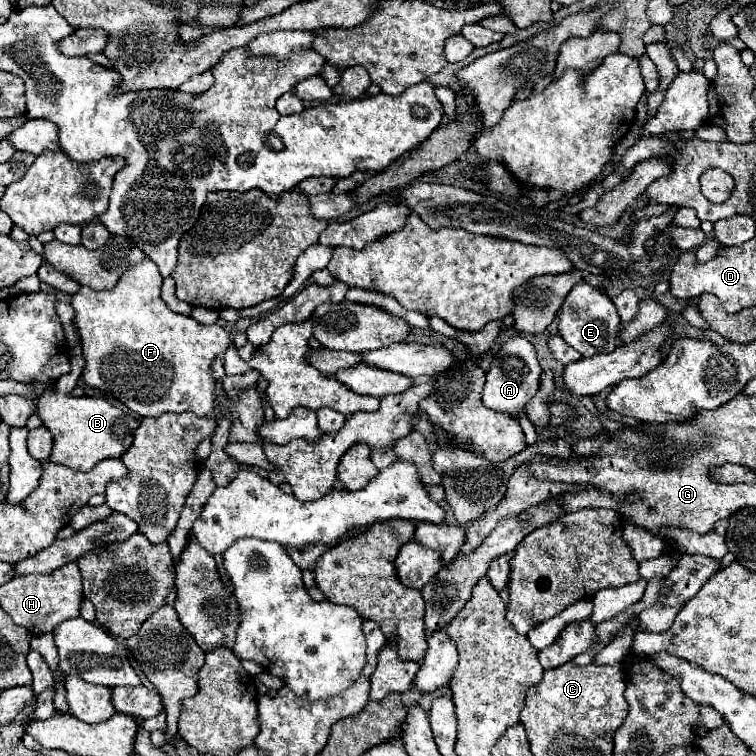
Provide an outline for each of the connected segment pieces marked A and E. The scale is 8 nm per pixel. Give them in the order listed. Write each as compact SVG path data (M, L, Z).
M523 335L511 337L507 343L501 345L501 349L493 357L491 369L487 373L487 383L483 389L483 405L493 411L503 411L517 417L521 411L525 411L525 405L537 393L539 375L541 375L541 367L535 357L533 345Z
M591 285L573 287L569 297L563 301L563 307L559 309L559 335L571 347L575 347L583 357L611 353L617 347L619 325L621 325L621 319L617 315L617 307L609 299L609 295Z

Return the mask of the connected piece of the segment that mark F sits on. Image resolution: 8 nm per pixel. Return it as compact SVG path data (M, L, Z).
M143 259L127 269L115 287L105 291L81 287L73 295L73 323L85 357L81 377L85 385L111 393L139 417L185 411L211 417L215 405L211 365L227 351L229 333L221 325L199 325L193 317L173 313L159 295L161 281L153 261Z

